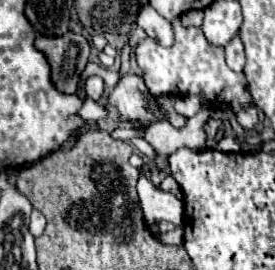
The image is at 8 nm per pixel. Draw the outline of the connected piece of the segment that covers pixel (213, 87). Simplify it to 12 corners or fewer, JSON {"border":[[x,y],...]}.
{"border":[[173,21],[175,45],[143,39],[135,57],[151,95],[203,93],[253,129],[245,75],[197,27]]}

